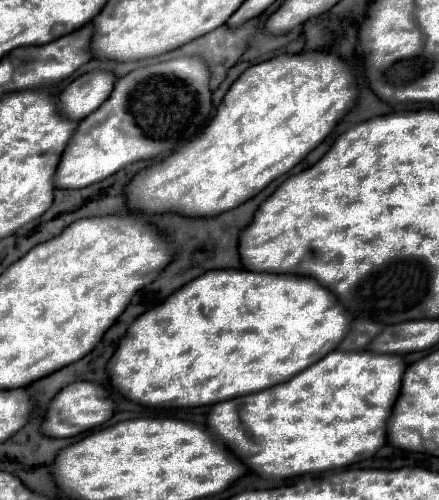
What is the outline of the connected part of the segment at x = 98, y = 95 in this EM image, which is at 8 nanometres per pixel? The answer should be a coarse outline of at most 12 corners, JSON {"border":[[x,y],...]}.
{"border":[[91,70],[59,98],[61,114],[83,120],[107,96],[115,76]]}

